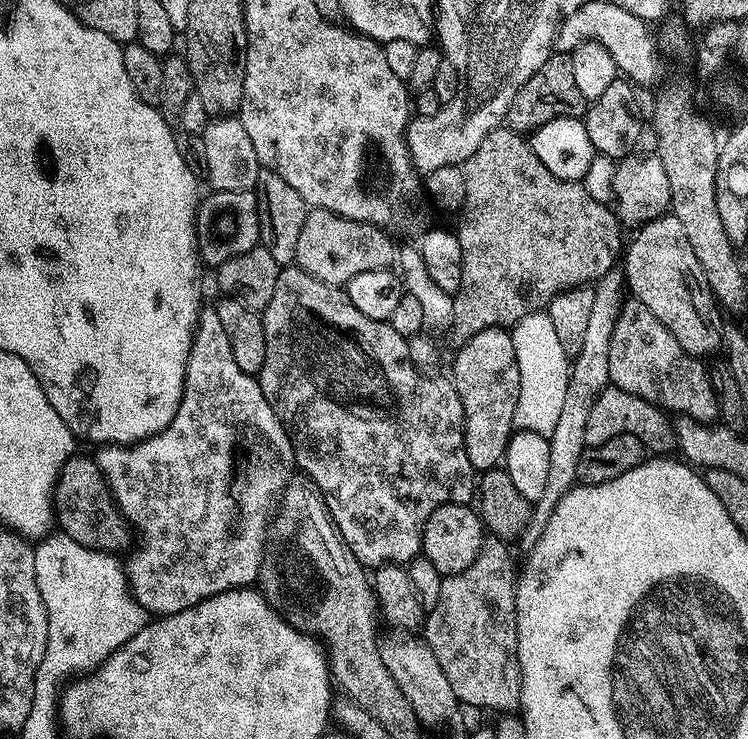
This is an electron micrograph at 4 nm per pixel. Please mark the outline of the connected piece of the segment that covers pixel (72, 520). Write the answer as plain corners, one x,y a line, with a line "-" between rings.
73,454
62,466
54,493
54,520
63,535
87,548
120,554
128,544
130,524
125,519
100,467
91,455

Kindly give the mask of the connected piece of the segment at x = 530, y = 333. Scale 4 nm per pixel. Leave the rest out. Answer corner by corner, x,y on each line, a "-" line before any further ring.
541,310
522,318
511,329
511,334
520,379
514,425
519,431
549,437
554,426
558,426
562,401
566,398
570,357
566,354
566,350
562,350
562,342
558,342
554,322
550,322
547,311

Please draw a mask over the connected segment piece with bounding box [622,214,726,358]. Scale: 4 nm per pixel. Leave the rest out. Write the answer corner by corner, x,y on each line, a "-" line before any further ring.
671,214
659,216
643,225
633,236
636,237
622,265
627,291
640,300
642,306
646,306
646,310
650,310
650,314
674,334
674,338
678,338
682,350
697,358
708,358
711,352
719,350
720,344
722,348
726,340
725,333
720,333
722,309
712,296
706,275
678,218

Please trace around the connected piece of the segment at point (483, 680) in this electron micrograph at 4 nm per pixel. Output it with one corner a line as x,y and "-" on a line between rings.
485,539
477,557
470,566
466,566
466,570
444,577
438,606
427,613
422,629
424,643
434,650
434,658
438,658
438,666
442,666
461,705
469,704
492,714
500,714
500,706
510,706
510,714
520,708
520,659
516,629
518,564
512,561
508,548
509,545
502,539

